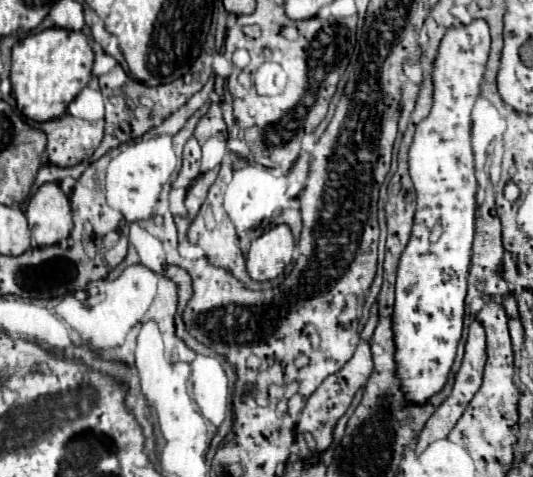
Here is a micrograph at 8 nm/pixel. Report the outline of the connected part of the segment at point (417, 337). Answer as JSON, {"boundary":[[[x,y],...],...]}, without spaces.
{"boundary":[[[474,20],[468,26],[450,28],[440,44],[436,62],[434,62],[434,106],[418,126],[416,136],[410,146],[410,176],[416,188],[416,216],[410,242],[400,258],[398,276],[396,276],[396,302],[394,302],[394,342],[398,346],[398,378],[406,386],[406,396],[414,404],[424,404],[426,398],[434,396],[446,384],[450,374],[456,346],[462,334],[464,318],[464,296],[466,296],[466,278],[474,242],[474,224],[476,224],[476,162],[472,152],[472,120],[470,112],[480,92],[480,78],[484,76],[486,60],[490,52],[491,36],[488,24],[484,20]]]}

